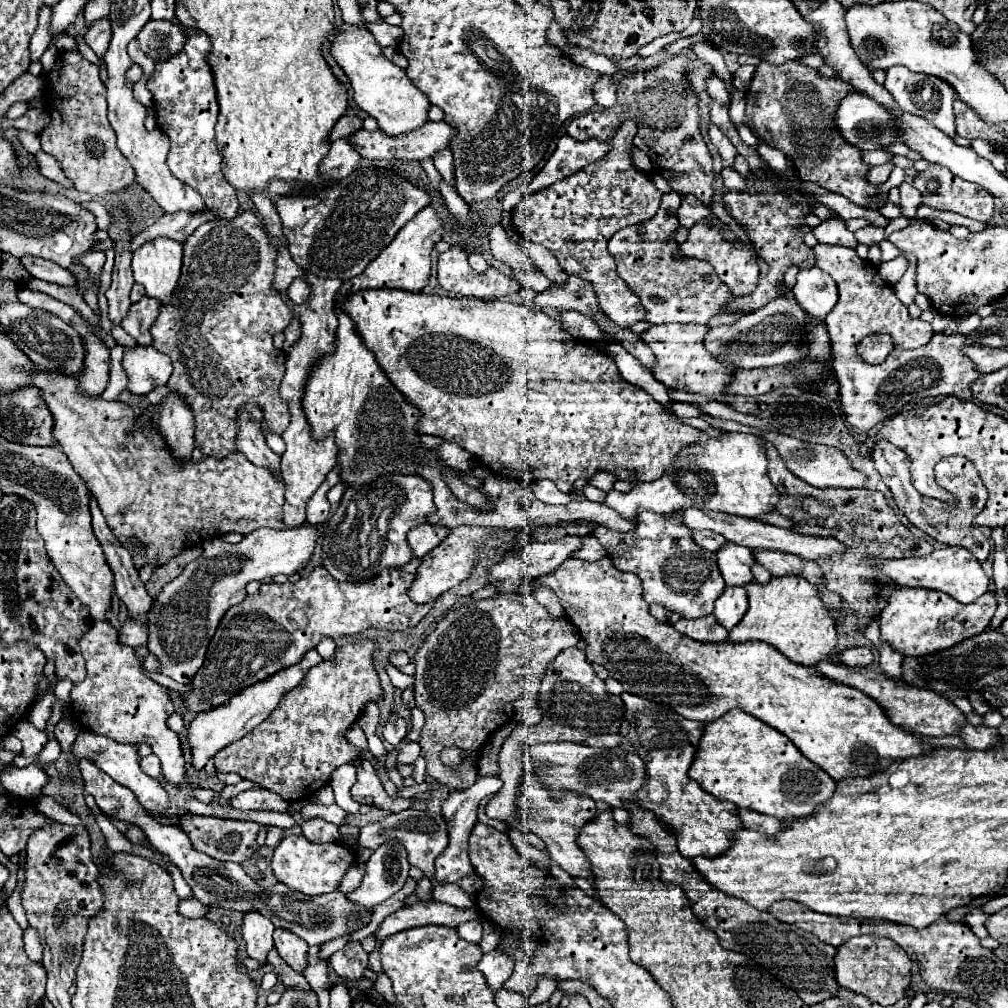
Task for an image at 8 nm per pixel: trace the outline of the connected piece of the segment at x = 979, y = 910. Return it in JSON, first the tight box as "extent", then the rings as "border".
{"extent":[965,907,991,939],"border":[[[973,907],[967,915],[965,915],[965,923],[971,927],[971,931],[979,937],[985,939],[987,931],[985,931],[985,921],[991,917],[991,913],[985,913],[983,907]]]}

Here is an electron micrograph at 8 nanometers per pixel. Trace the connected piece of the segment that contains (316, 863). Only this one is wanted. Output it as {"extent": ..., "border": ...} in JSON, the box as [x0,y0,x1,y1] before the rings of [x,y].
{"extent":[271,835,355,895],"border":[[[287,835],[275,847],[271,867],[277,881],[285,883],[289,889],[301,891],[305,895],[323,895],[339,887],[347,869],[355,863],[355,851],[341,843],[311,843],[305,835]]]}

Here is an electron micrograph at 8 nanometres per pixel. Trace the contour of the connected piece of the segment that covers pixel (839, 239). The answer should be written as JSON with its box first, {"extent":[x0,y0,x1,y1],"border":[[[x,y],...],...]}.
{"extent":[811,219,857,247],"border":[[[837,219],[821,221],[817,227],[811,229],[811,233],[817,237],[819,243],[857,247],[857,239],[855,239],[855,235],[845,227],[843,221],[837,221]]]}

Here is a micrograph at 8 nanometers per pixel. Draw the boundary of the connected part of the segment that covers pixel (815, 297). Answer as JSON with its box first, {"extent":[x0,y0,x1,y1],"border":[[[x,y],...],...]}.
{"extent":[793,267,837,319],"border":[[[809,267],[799,271],[793,297],[803,307],[803,311],[823,319],[837,303],[837,287],[831,275],[819,267]]]}

